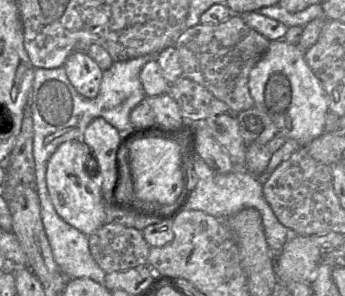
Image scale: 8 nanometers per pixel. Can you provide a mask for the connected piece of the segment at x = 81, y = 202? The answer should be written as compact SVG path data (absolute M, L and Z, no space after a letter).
M70 140L59 145L49 158L46 169L47 189L56 212L87 236L107 224L106 204L99 187L99 175L90 171L91 160L96 166L91 149L82 140Z

